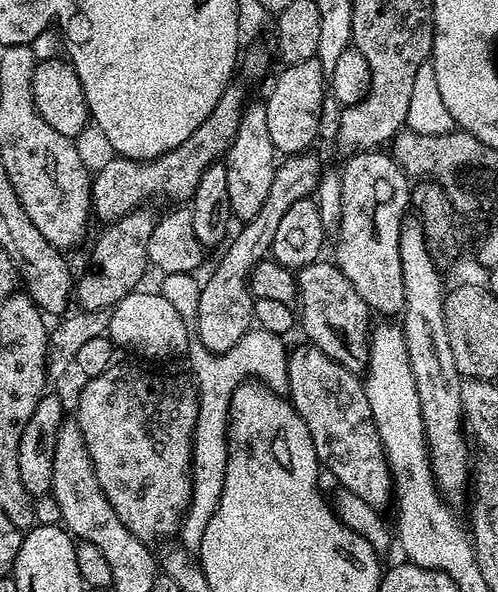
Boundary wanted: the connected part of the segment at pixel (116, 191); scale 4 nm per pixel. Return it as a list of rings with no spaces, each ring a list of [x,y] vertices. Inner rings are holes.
[[[230,86],[219,98],[215,110],[207,114],[203,126],[187,138],[175,150],[153,160],[127,160],[112,158],[92,177],[92,215],[101,222],[112,222],[129,212],[142,207],[145,200],[177,200],[173,202],[192,201],[195,186],[199,186],[199,178],[212,164],[218,163],[228,152],[231,142],[235,142],[235,134],[239,130],[239,122],[243,111],[243,99]]]

